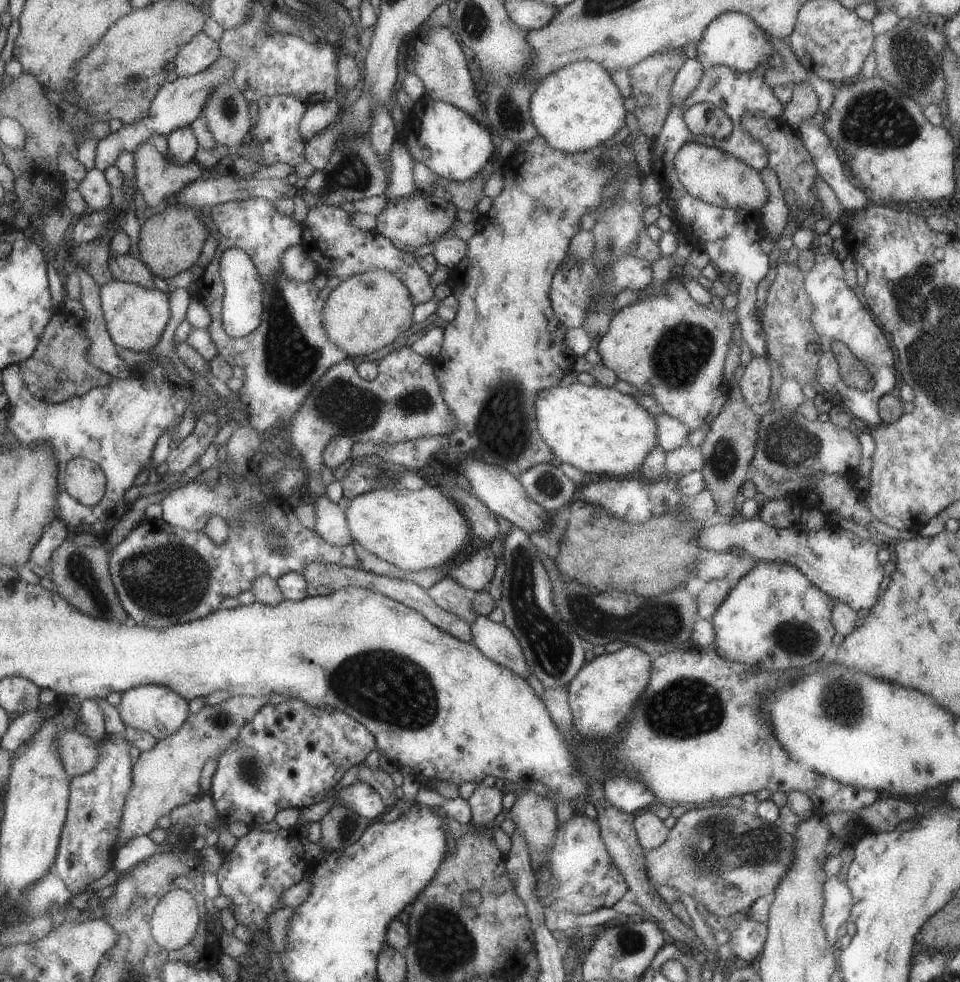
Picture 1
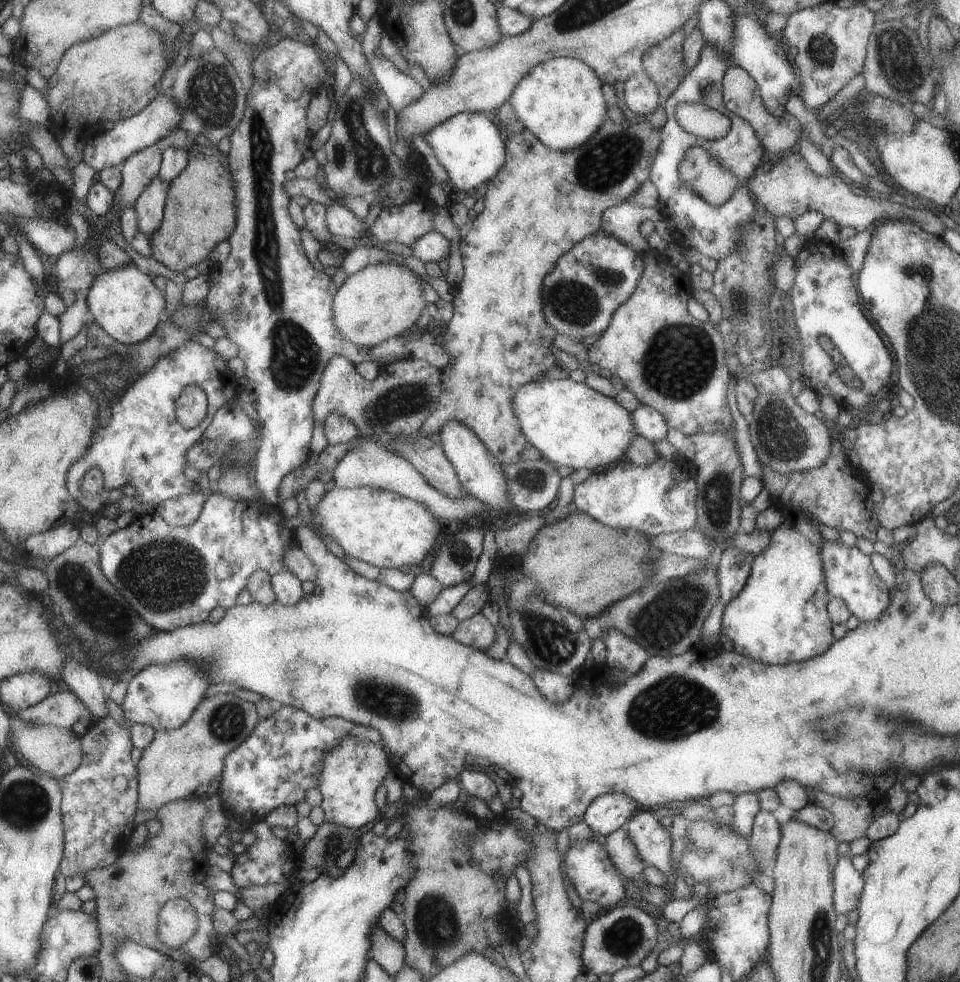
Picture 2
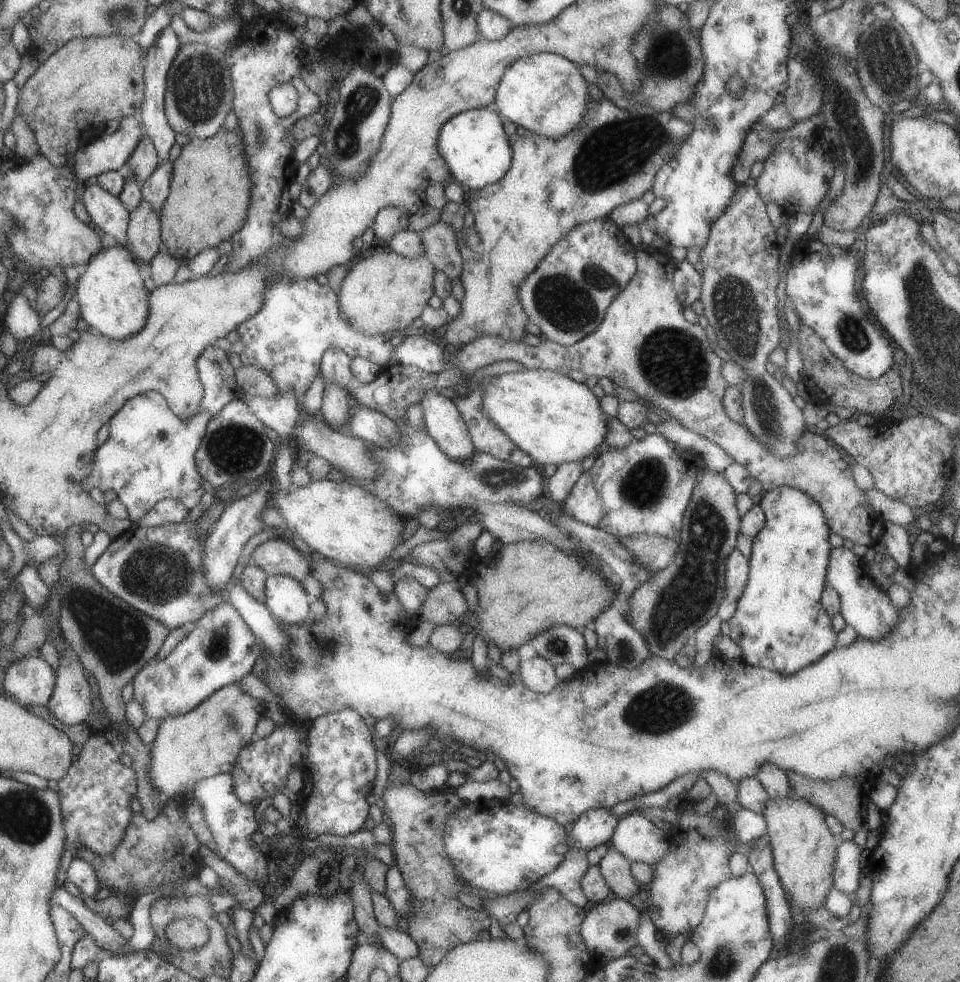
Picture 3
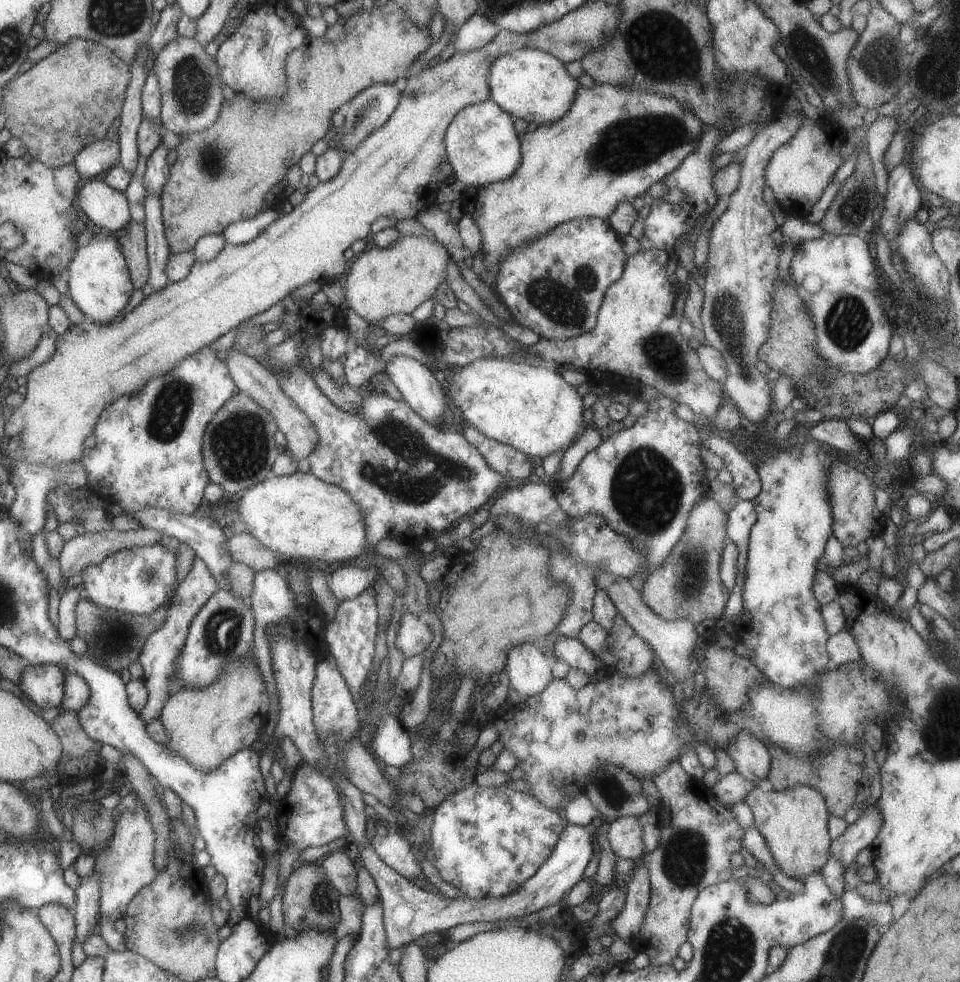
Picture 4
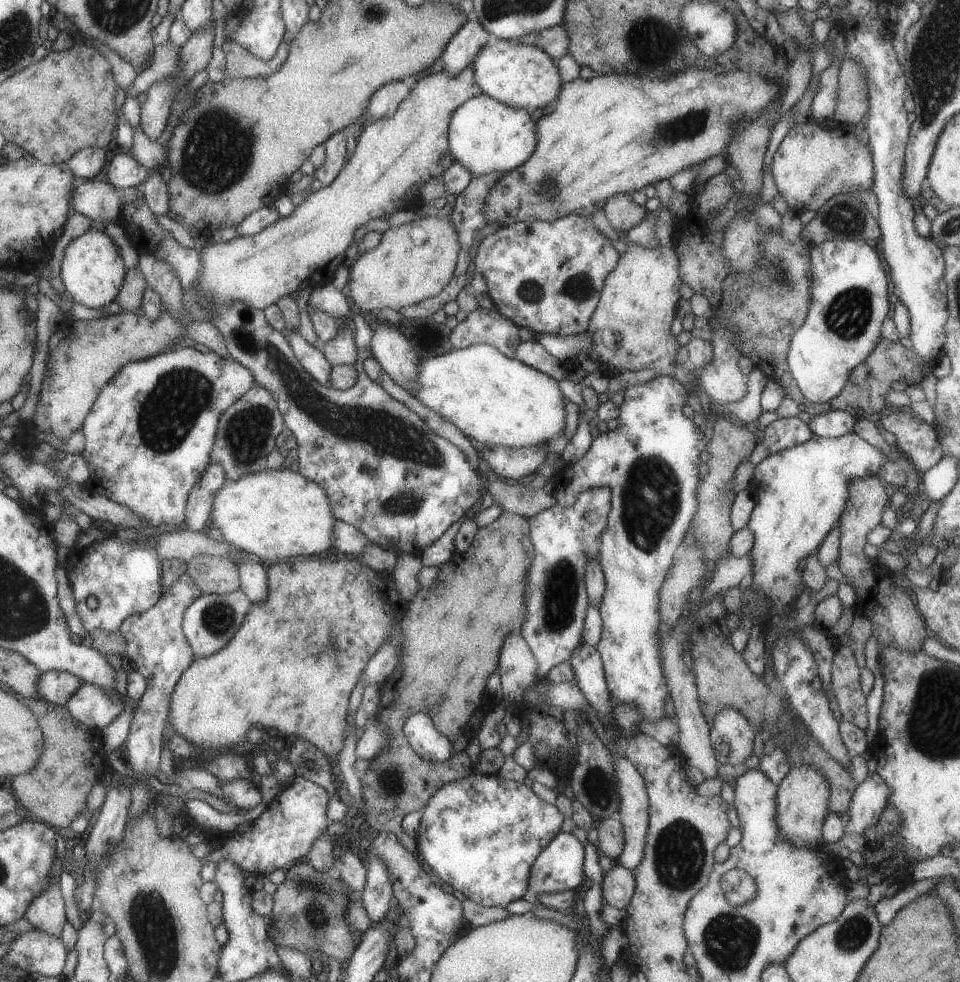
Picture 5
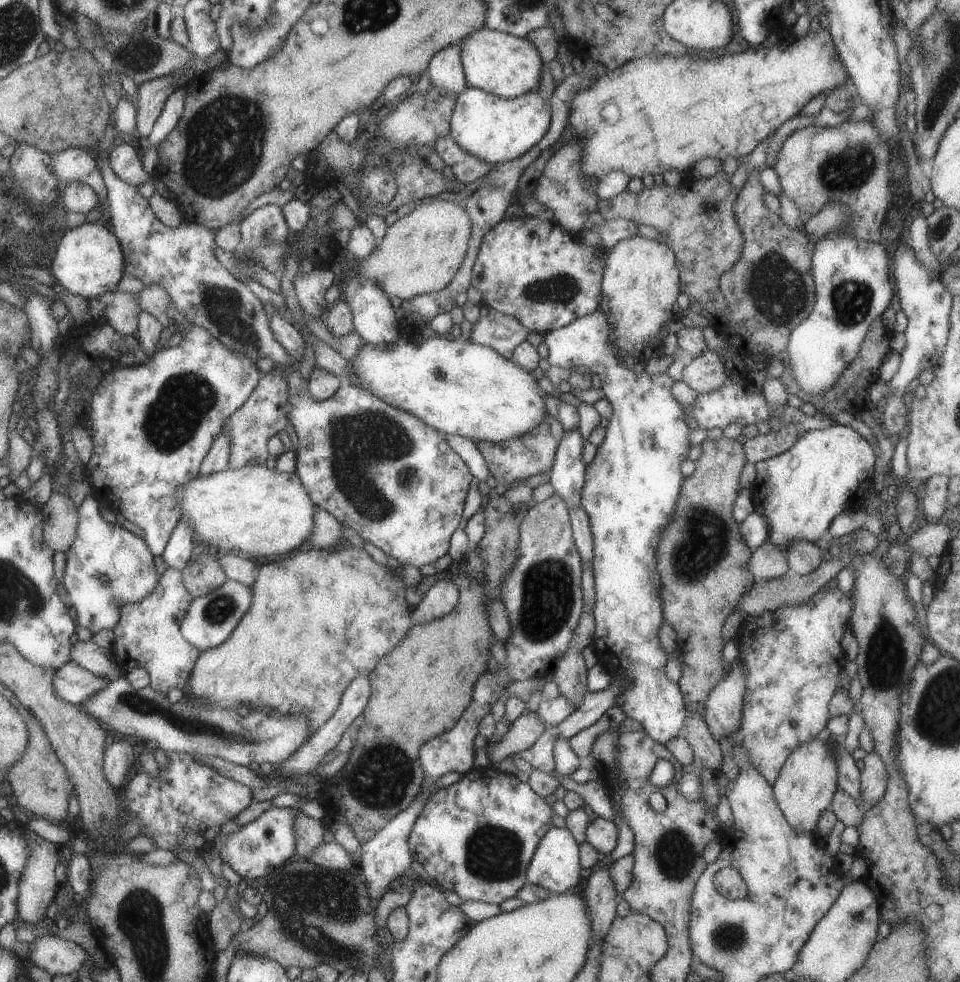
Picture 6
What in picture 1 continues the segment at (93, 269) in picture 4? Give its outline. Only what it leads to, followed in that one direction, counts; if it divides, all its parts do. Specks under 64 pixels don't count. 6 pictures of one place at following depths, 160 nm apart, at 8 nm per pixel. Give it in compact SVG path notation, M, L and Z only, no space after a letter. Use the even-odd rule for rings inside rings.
M113 279L99 286L99 302L103 313L106 330L113 344L150 353L164 332L170 317L169 296L157 289L146 289L133 283Z

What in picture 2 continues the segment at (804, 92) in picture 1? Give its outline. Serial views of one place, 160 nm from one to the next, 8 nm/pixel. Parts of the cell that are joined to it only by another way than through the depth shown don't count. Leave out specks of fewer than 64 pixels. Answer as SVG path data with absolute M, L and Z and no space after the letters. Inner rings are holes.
M739 67L727 68L722 76L721 89L724 107L734 115L739 115L741 118L746 119L751 125L764 148L766 160L774 160L796 149L798 139L805 134L801 124L797 121L797 118L787 112L779 118L774 118L767 114L763 103L761 103L756 82L746 70Z

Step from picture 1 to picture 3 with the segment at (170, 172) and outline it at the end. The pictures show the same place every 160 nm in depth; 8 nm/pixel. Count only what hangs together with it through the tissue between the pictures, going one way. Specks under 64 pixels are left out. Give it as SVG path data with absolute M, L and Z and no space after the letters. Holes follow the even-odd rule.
M141 199L137 208L128 214L128 227L126 228L127 242L134 252L133 258L149 263L150 259L161 250L160 242L160 216L146 200Z

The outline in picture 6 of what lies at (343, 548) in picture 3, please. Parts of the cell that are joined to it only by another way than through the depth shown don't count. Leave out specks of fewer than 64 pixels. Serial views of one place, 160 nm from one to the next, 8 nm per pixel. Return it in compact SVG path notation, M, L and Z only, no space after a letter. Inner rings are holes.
M265 465L225 469L205 476L195 476L177 489L180 516L193 527L195 539L210 546L214 553L227 553L230 550L252 558L255 556L286 555L297 548L307 546L314 525L316 507L295 473L277 469L268 470Z

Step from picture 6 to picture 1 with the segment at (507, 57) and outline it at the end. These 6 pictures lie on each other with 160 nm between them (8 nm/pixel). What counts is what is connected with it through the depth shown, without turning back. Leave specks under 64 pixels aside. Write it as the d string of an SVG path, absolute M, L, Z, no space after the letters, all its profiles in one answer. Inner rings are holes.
M575 61L537 80L529 108L536 131L551 148L576 153L614 139L617 131L625 125L626 101L600 64Z

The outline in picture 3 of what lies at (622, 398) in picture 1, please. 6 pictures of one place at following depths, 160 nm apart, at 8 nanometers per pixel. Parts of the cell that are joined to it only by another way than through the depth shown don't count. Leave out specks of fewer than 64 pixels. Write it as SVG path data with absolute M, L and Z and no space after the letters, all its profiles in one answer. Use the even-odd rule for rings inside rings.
M524 369L483 378L484 414L513 444L543 468L548 464L580 463L585 456L605 447L608 418L585 383L577 383L559 373Z

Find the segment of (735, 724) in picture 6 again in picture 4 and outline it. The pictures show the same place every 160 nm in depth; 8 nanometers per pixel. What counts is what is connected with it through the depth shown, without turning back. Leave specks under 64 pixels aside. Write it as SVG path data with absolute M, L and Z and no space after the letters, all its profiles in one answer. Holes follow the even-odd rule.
M741 731L734 736L725 752L733 761L735 771L756 786L767 787L770 754L760 740L753 738L746 731Z

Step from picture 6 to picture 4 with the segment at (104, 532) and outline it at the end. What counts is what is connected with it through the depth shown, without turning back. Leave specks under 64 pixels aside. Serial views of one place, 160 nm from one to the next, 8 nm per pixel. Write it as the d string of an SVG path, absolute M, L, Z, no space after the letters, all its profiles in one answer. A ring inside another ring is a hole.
M155 543L149 546L123 549L110 554L101 564L89 565L80 572L84 589L82 596L95 603L101 609L128 612L132 615L146 615L163 607L167 602L170 605L170 597L173 598L178 587L176 577L176 550L168 549L162 544Z

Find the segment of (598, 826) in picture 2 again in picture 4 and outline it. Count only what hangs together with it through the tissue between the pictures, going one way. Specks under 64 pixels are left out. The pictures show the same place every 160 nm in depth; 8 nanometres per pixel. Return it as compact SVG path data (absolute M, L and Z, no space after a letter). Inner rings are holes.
M330 772L329 776L336 782L335 786L343 805L348 834L353 836L362 866L374 878L378 890L387 950L408 945L413 941L418 942L427 932L443 932L443 930L466 922L492 923L503 921L505 918L523 917L543 907L557 904L562 901L563 894L582 878L583 870L591 858L591 841L593 837L595 838L593 834L595 824L589 824L586 827L567 823L547 860L544 860L533 876L505 896L502 901L495 897L470 899L463 896L452 899L444 895L436 895L427 889L415 886L404 876L398 875L375 854L374 848L369 844L370 837L365 832L365 820L368 816L365 814L366 803L361 797L363 794L353 783L337 772Z

